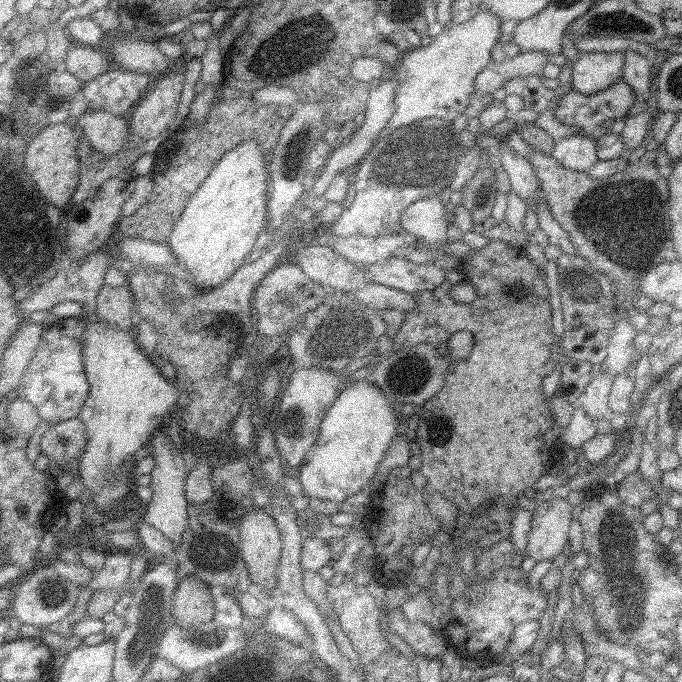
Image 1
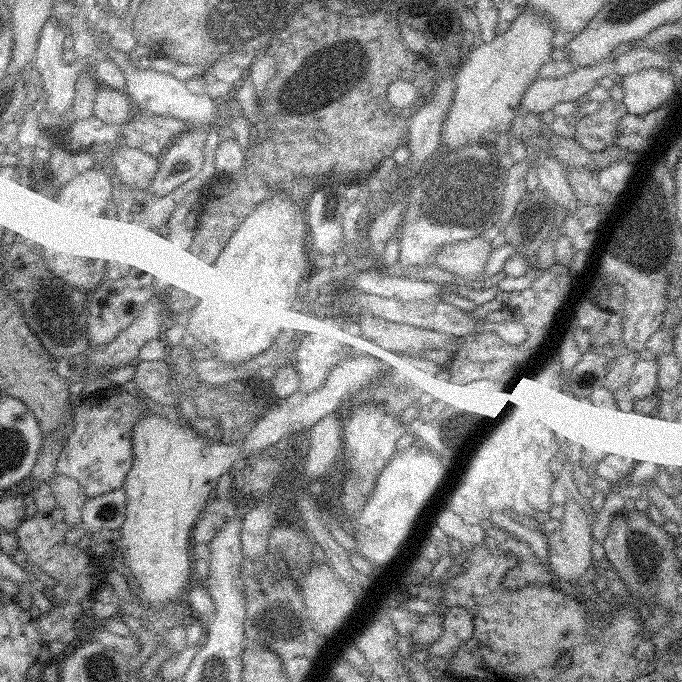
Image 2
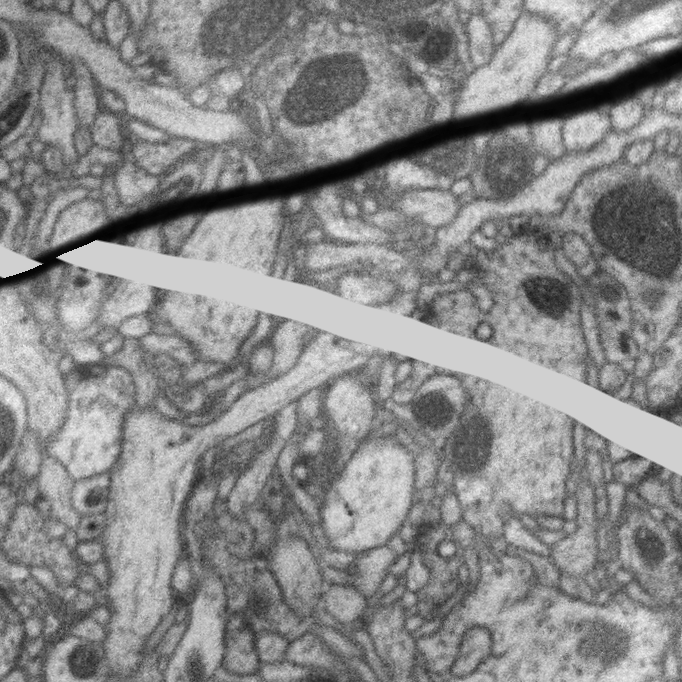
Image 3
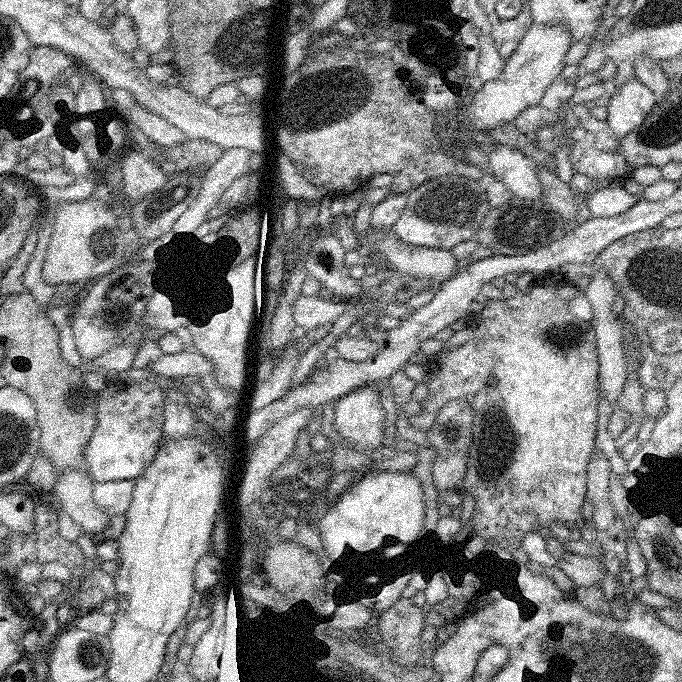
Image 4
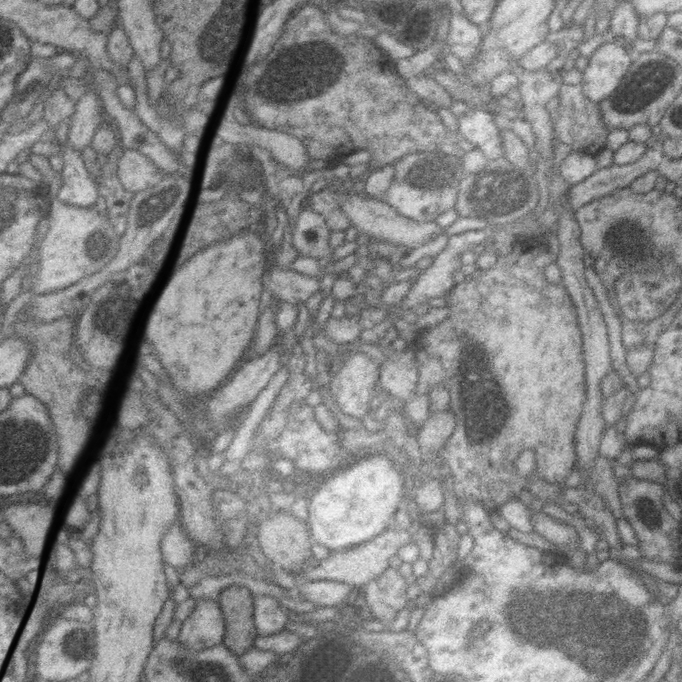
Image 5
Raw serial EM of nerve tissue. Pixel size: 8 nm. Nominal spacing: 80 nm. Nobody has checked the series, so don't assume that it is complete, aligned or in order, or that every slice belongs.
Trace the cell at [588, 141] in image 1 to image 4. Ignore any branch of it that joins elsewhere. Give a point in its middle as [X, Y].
[606, 203]

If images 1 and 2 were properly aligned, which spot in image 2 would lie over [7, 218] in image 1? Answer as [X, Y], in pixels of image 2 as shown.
[36, 299]

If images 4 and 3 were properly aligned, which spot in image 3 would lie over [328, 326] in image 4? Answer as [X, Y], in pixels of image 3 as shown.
[330, 270]

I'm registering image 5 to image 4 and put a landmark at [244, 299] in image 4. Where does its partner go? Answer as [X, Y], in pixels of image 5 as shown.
[205, 282]

